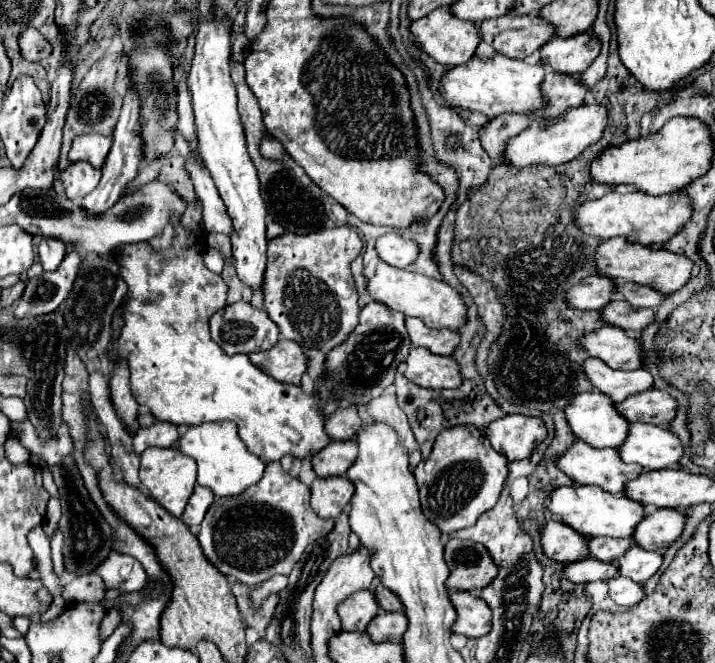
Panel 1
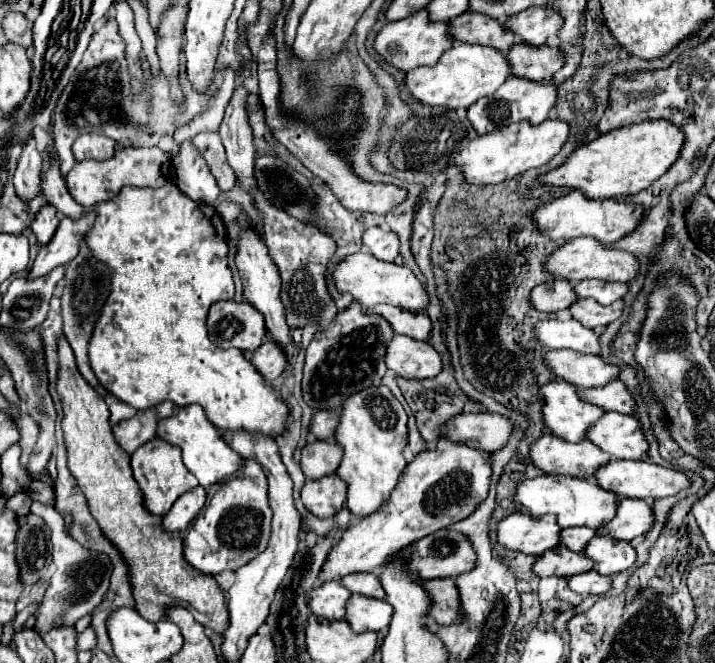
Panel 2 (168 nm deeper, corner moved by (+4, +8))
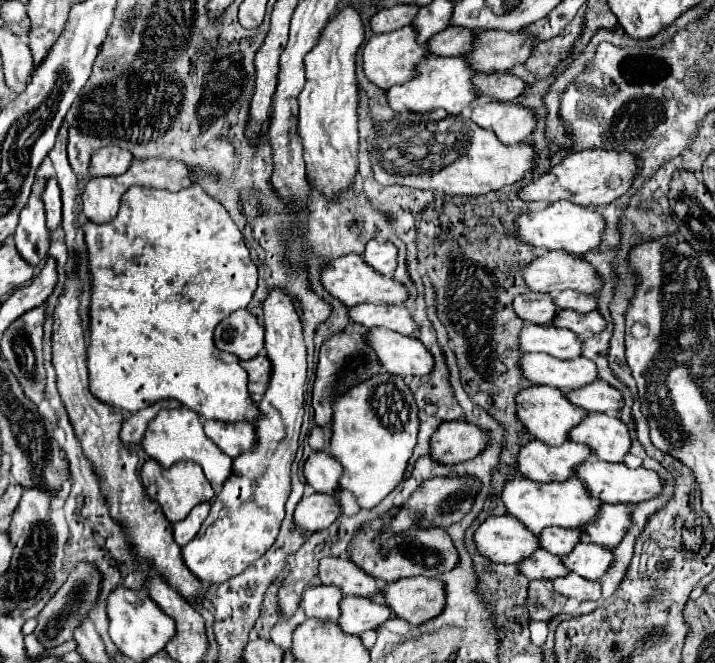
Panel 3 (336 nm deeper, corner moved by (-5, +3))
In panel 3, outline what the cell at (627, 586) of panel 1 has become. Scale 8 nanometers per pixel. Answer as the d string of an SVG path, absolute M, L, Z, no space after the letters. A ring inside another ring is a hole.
M573 572L559 576L553 580L553 588L555 592L559 592L561 596L567 598L575 598L575 600L597 600L601 596L601 586L597 582L585 580Z

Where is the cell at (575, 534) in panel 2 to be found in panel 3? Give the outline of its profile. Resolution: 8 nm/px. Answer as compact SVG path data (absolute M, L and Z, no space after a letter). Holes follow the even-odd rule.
M545 528L541 530L539 540L543 550L557 556L565 556L579 542L579 532L575 528Z

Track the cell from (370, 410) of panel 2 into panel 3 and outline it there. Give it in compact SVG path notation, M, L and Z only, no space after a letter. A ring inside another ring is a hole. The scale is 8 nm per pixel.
M379 372L377 376L371 376L369 380L355 384L343 396L333 400L331 432L333 436L331 436L329 454L337 458L343 466L339 486L353 492L361 508L377 506L403 480L409 458L417 444L419 418L417 418L417 404L413 400L409 386L403 382L403 378L395 378L389 372Z

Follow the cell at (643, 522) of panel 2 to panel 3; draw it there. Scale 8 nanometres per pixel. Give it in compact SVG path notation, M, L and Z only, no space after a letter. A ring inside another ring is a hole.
M601 504L601 512L585 524L585 528L579 528L581 542L599 544L603 548L613 548L621 542L623 534L629 528L631 512L625 504Z

